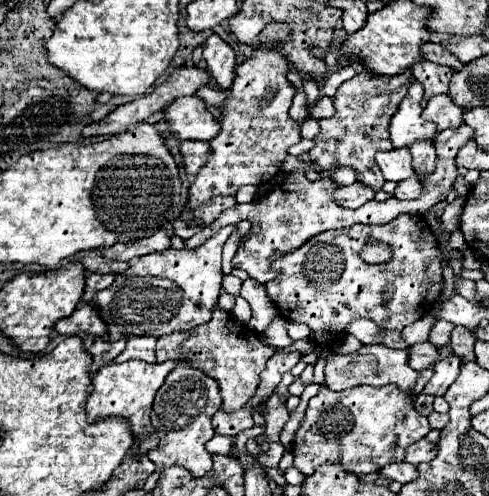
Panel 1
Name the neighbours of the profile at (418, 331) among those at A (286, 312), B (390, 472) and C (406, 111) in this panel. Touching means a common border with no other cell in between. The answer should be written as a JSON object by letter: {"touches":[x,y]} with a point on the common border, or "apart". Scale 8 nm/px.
{"A":{"touches":[415,321]},"B":"apart","C":"apart"}

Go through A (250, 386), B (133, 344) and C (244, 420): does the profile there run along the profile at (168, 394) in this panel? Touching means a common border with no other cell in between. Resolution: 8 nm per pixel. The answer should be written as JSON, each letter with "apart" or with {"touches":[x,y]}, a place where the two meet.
{"A":{"touches":[207,375]},"B":"apart","C":{"touches":[211,420]}}

